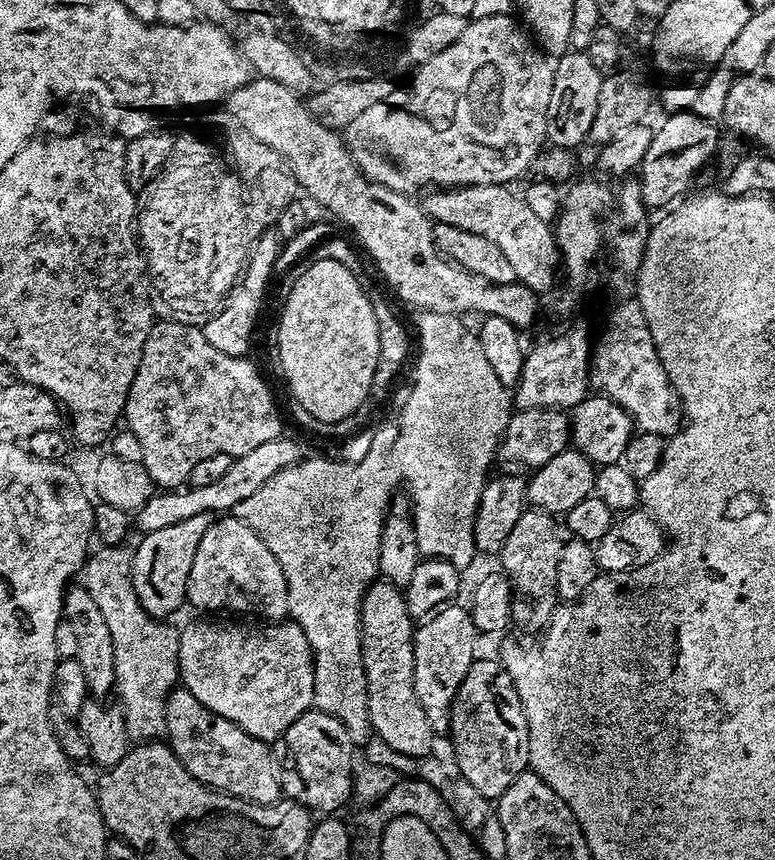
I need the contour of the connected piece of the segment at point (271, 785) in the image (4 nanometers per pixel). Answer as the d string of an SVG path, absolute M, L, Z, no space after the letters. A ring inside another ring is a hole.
M177 686L169 692L164 731L172 753L198 782L254 804L275 804L281 799L280 773L273 749L234 722L211 712L188 688Z

